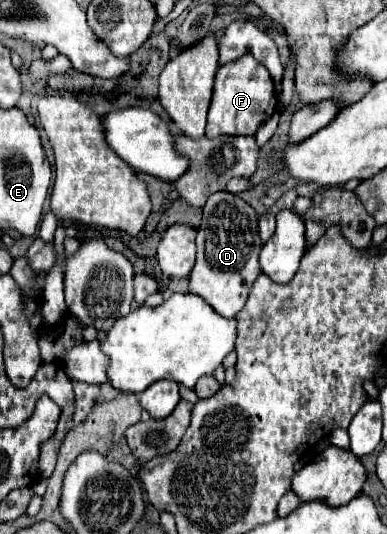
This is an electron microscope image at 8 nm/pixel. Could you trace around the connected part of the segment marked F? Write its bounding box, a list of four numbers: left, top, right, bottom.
[206,55,278,139]

